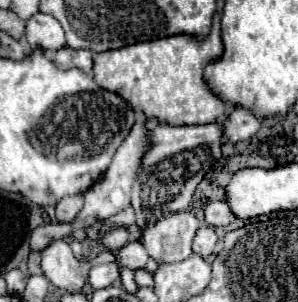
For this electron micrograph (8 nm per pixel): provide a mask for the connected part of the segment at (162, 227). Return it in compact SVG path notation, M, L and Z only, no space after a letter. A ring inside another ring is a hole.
M176 212L142 228L140 242L156 262L182 262L192 254L192 240L200 226L194 212Z

